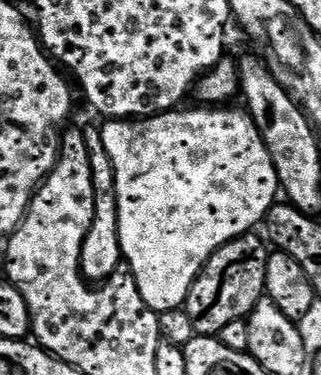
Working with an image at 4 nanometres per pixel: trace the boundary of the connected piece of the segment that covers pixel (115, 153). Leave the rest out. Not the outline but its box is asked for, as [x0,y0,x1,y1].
[101,108,281,315]

